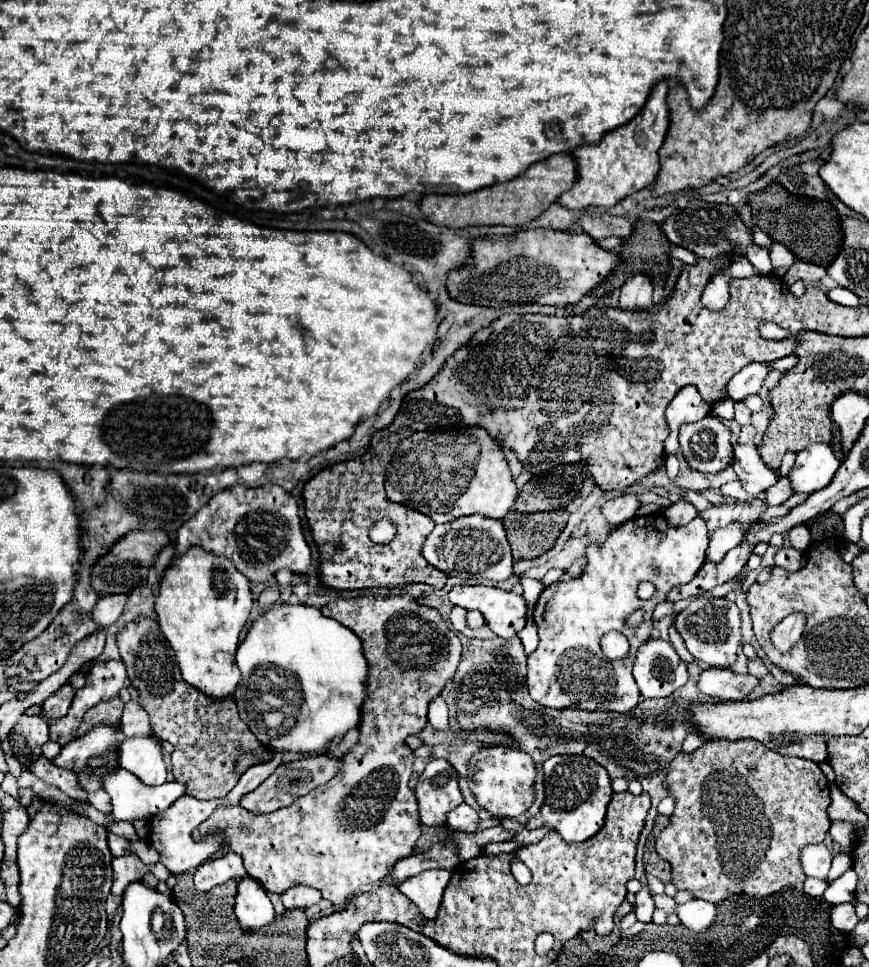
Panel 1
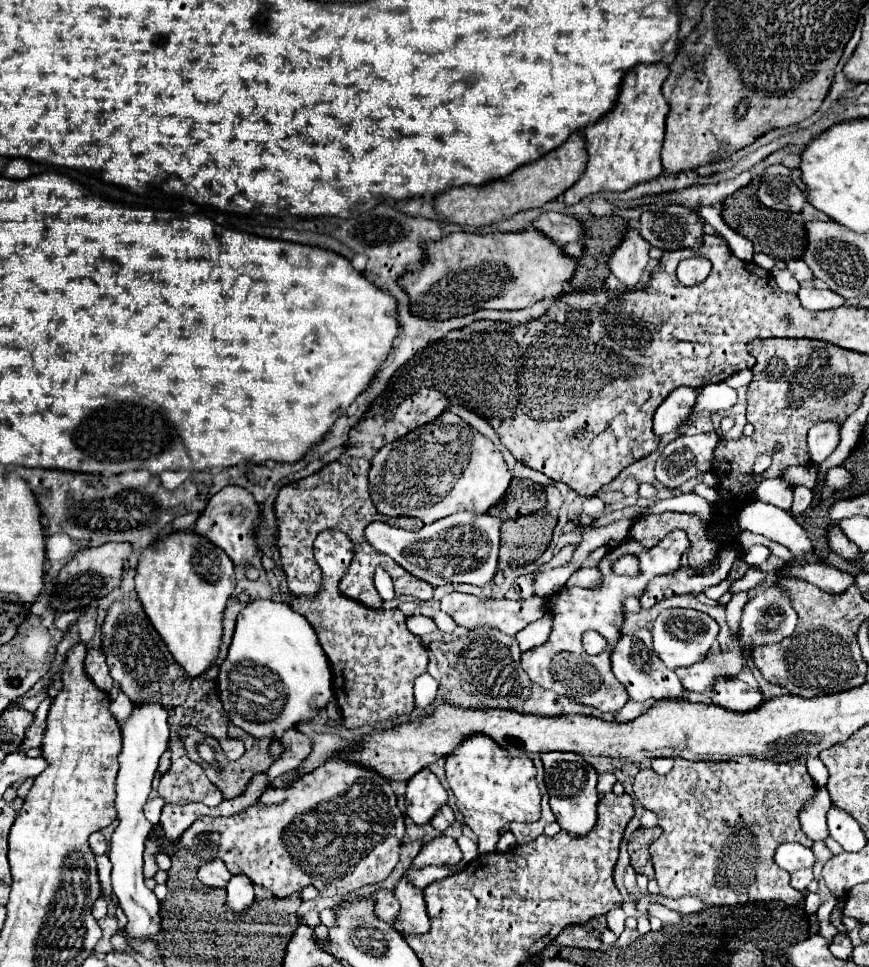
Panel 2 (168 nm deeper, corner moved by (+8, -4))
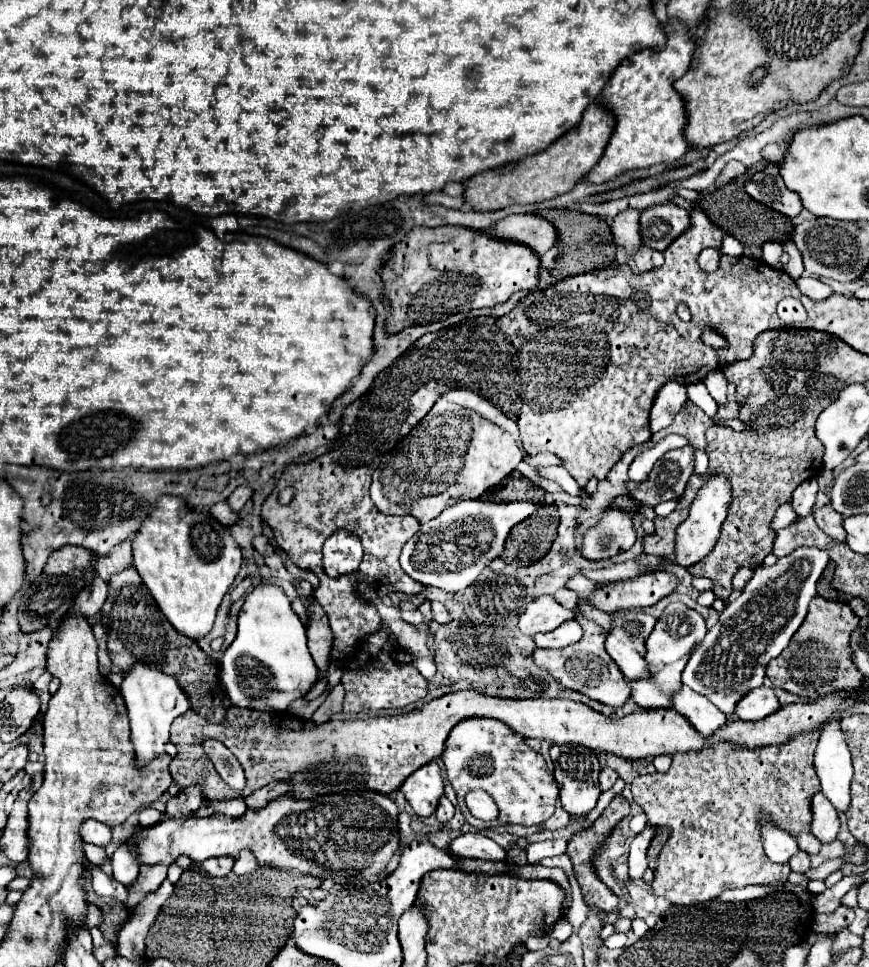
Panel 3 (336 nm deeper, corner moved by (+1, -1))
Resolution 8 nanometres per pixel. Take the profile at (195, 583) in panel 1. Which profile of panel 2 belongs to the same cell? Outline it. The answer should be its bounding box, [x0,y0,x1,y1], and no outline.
[135,530,235,676]

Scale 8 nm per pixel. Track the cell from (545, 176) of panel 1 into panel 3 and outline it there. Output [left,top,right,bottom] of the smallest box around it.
[464,103,612,211]

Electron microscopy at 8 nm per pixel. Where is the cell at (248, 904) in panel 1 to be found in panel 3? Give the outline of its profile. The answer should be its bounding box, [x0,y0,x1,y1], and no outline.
[234,851,258,877]

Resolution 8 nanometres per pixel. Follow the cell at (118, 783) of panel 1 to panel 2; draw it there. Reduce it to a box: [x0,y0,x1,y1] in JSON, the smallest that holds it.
[143,796,165,824]

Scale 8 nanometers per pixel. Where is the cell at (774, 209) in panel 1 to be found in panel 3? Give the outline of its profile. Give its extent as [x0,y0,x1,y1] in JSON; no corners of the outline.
[700,175,792,247]

